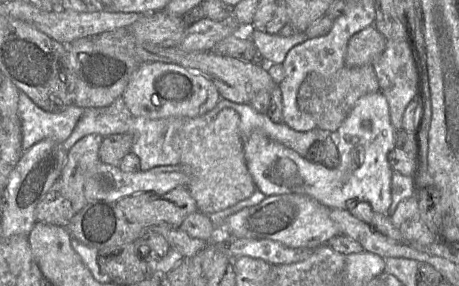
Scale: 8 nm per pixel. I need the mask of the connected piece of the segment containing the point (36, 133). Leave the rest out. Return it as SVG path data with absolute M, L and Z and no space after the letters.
M19 90L18 114L22 125L24 152L43 139L64 142L73 132L85 110L72 104L59 113L47 112Z

